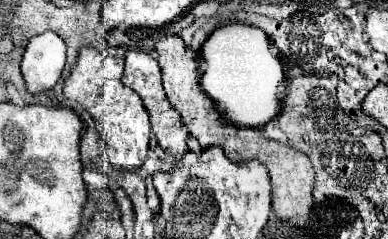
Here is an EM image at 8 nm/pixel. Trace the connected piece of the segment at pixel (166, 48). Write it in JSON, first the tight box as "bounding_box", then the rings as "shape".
{"bounding_box":[155,36,315,220],"shape":[[[165,36],[157,40],[155,50],[159,52],[159,66],[163,70],[163,86],[167,92],[169,102],[173,108],[181,114],[189,134],[193,134],[201,148],[207,150],[211,146],[223,148],[227,158],[231,162],[247,162],[247,160],[259,160],[271,176],[271,186],[273,186],[273,212],[279,220],[291,220],[297,216],[309,216],[313,210],[313,186],[315,186],[315,172],[311,166],[311,160],[307,154],[291,148],[291,146],[281,146],[275,140],[269,140],[263,136],[261,130],[253,128],[237,128],[235,124],[223,122],[221,114],[215,110],[211,98],[201,90],[199,86],[199,70],[197,62],[187,56],[185,44],[179,36]]]}

